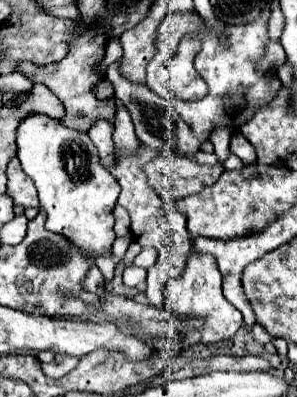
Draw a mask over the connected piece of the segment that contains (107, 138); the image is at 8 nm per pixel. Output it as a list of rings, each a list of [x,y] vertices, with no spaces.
[[[97,119],[91,125],[89,135],[91,135],[95,147],[101,153],[103,165],[109,167],[111,165],[111,147],[113,147],[113,139],[111,139],[111,135],[113,135],[113,123],[111,121],[105,121],[105,119]]]

